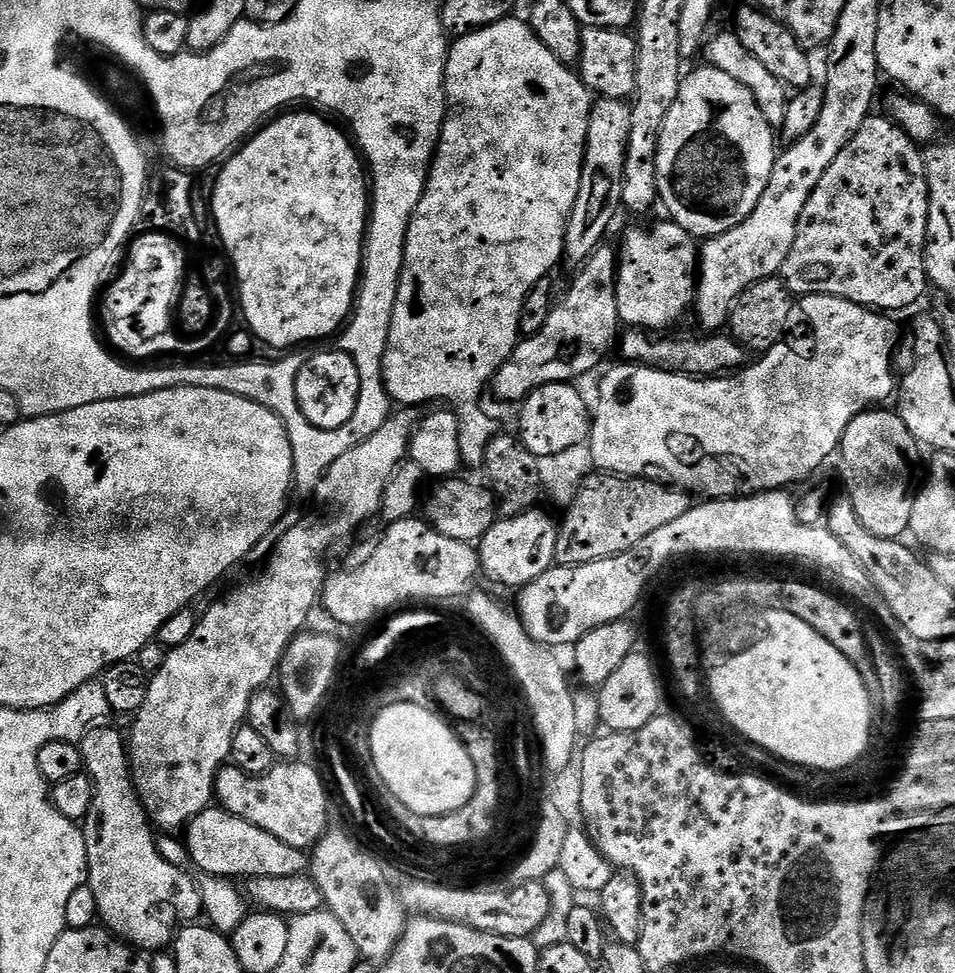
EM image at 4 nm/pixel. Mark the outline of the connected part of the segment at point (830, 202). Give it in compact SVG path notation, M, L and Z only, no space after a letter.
M873 114L866 122L862 122L862 130L846 142L842 154L830 162L830 170L822 174L822 182L814 186L814 194L810 194L810 202L806 202L806 210L802 210L802 218L798 218L798 234L794 234L794 247L782 262L778 276L788 287L793 297L803 298L805 296L833 296L849 300L855 304L861 304L863 308L879 310L884 314L900 312L911 304L916 304L924 296L924 291L929 291L930 285L928 275L924 269L924 247L926 246L926 222L930 214L930 194L928 193L928 179L926 178L926 166L924 165L924 154L921 145L910 139L904 131L893 124L887 115Z

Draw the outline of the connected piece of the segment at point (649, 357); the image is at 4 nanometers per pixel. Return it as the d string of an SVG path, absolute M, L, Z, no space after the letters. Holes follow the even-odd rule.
M628 328L619 337L618 348L625 361L641 364L654 370L662 370L679 376L719 378L745 367L746 349L731 334L704 334L701 340L671 340L671 335L657 334L642 328ZM724 335L724 336L720 336ZM624 336L624 337L623 337Z

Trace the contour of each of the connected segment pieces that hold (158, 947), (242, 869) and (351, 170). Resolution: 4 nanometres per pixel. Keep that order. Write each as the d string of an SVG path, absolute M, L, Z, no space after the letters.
M104 724L92 728L86 733L81 741L79 741L80 753L82 754L85 773L92 779L92 800L91 810L87 813L82 821L84 829L84 837L86 838L86 852L88 862L88 879L87 885L91 892L94 894L96 911L99 921L106 927L112 934L125 943L129 943L144 952L160 952L168 945L168 947L175 941L176 933L183 926L195 923L203 913L201 906L201 894L197 881L187 873L185 869L180 869L174 866L173 863L168 863L157 852L156 834L149 822L149 818L144 810L144 804L141 802L136 793L135 783L131 778L131 761L128 746L124 737L114 728L108 727L110 725Z
M219 806L202 810L186 825L186 843L191 863L197 864L201 873L225 878L251 878L254 876L298 876L309 867L305 849L286 846L274 834L266 834L258 826L225 812Z
M292 116L292 120L280 120L276 128L268 128L264 136L256 138L256 144L248 144L232 164L228 164L228 172L224 172L224 180L220 180L220 192L216 192L216 216L220 216L217 232L224 245L227 259L236 269L236 277L244 280L244 308L248 308L248 320L256 324L256 332L264 336L264 340L272 340L272 348L276 344L292 344L292 340L304 340L304 336L320 336L320 332L330 334L334 322L340 319L340 311L350 307L352 297L352 280L360 275L359 259L362 258L363 245L360 241L363 225L364 189L360 178L360 168L356 158L328 128L328 124L320 124L320 120L312 120L312 116Z

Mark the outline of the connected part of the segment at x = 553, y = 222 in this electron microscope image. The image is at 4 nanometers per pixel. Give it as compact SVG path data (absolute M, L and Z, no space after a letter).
M509 18L499 20L485 28L474 30L465 36L455 37L448 49L448 61L444 71L444 99L446 115L436 144L436 154L428 170L428 181L424 183L424 193L410 218L404 243L404 261L400 271L400 281L394 302L394 314L390 322L390 334L384 355L384 385L388 395L400 406L421 406L427 400L445 400L451 406L460 424L460 463L465 469L479 469L486 458L490 442L498 434L496 424L476 403L480 395L491 385L496 372L510 358L516 348L520 335L520 315L526 294L540 280L549 275L548 271L564 260L564 239L574 202L578 198L578 186L582 182L584 147L590 110L594 103L593 93L589 92L584 81L569 65L563 64L545 44L534 34L527 19Z

